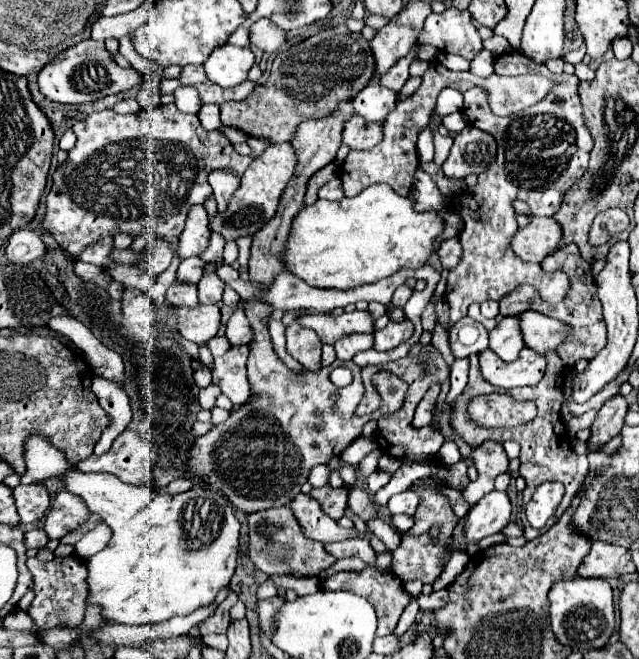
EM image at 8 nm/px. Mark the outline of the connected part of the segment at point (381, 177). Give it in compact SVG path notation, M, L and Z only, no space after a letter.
M431 61L429 69L425 71L425 75L421 77L423 83L421 87L415 91L415 95L411 95L409 99L405 99L403 103L399 103L395 107L395 111L391 111L385 119L385 139L383 143L375 145L373 149L367 151L355 151L351 149L347 159L341 165L341 183L345 189L345 197L355 197L357 193L361 193L365 187L373 185L373 183L389 183L393 187L395 193L399 195L409 195L411 191L411 183L413 183L413 175L419 167L419 155L417 155L417 135L427 127L429 123L429 115L435 107L439 89L445 87L455 87L457 91L465 93L467 89L475 87L475 75L471 71L451 71L447 67L443 67L437 61Z

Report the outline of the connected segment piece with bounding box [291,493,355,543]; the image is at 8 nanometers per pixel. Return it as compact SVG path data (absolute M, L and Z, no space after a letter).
M299 493L291 501L291 511L295 513L299 525L303 525L303 531L307 533L307 537L311 537L315 541L333 543L333 541L341 541L341 539L355 535L355 531L345 531L331 517L327 517L323 513L319 501L313 499L311 495Z

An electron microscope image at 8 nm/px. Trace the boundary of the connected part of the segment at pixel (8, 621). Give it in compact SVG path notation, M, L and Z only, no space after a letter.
M13 611L13 613L9 613L5 619L3 619L3 623L1 623L3 627L7 627L7 629L21 629L21 631L37 631L33 625L31 625L31 617L27 617L27 613L25 611Z

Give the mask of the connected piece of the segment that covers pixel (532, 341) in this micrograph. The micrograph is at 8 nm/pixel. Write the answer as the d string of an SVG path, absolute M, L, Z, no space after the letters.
M537 311L521 313L519 319L521 319L525 345L535 349L541 355L549 353L549 351L557 351L569 333L567 323L551 319Z

